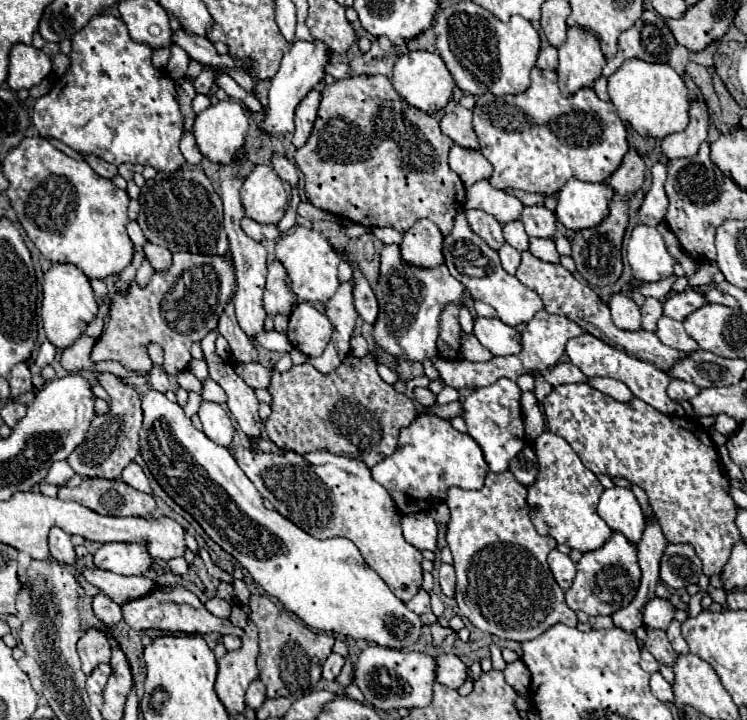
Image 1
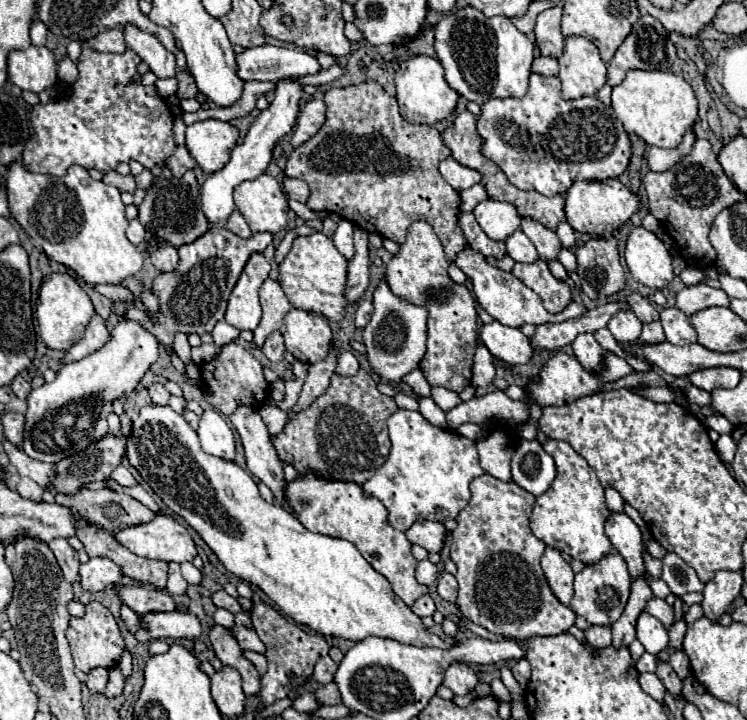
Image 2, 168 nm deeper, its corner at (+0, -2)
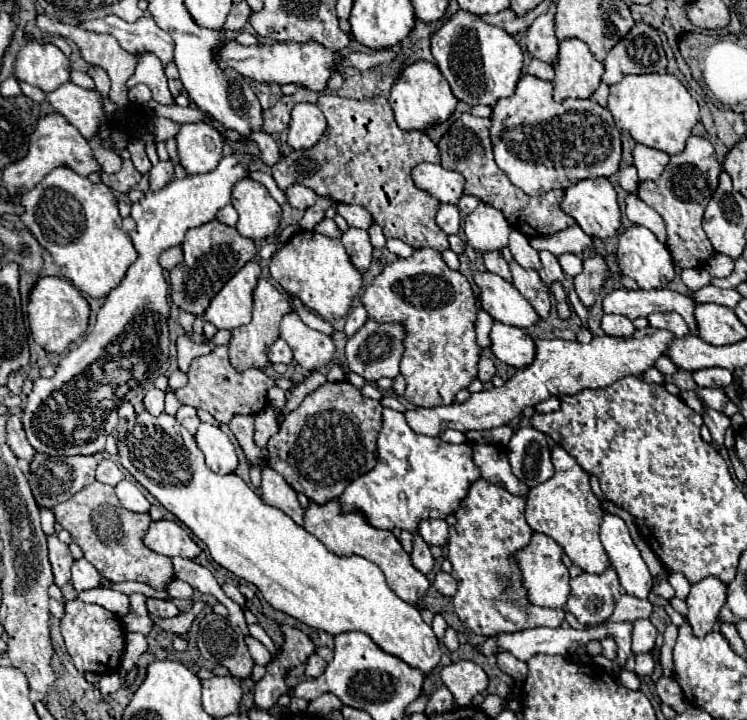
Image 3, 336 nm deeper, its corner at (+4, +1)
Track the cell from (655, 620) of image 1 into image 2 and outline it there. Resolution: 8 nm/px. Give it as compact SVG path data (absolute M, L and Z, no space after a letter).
M642 612L636 622L636 638L642 642L644 650L658 654L668 646L668 632L654 616Z

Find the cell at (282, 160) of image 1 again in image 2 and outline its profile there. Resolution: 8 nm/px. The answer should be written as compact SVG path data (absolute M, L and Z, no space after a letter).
M284 178L284 192L286 192L290 198L294 198L294 200L298 200L298 202L302 202L302 204L306 204L306 200L308 200L308 196L310 196L308 184L302 182L302 180L294 180L294 178Z

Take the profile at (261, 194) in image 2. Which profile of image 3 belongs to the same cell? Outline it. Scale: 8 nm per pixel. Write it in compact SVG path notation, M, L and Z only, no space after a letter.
M250 177L238 181L232 189L232 205L238 211L236 229L240 235L264 239L278 233L282 209L262 183Z

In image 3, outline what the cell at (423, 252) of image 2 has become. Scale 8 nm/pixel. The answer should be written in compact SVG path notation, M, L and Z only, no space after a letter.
M432 247L414 249L406 259L396 259L384 267L384 271L374 277L362 295L362 303L368 309L368 315L376 321L400 321L408 329L408 339L404 341L404 357L400 363L400 373L406 379L404 397L416 407L438 407L452 405L454 395L460 389L466 389L478 373L480 347L476 343L476 297L464 275L452 271L444 261L440 251Z

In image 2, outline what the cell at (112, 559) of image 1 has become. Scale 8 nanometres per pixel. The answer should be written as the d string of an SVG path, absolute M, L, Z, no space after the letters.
M90 558L80 566L82 590L100 592L122 578L122 570L108 558Z

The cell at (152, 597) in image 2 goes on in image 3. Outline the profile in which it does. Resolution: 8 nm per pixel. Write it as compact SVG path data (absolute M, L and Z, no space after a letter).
M148 597L146 599L146 607L156 617L176 617L176 615L180 615L180 611L176 609L176 605L172 601L162 601L162 599Z

